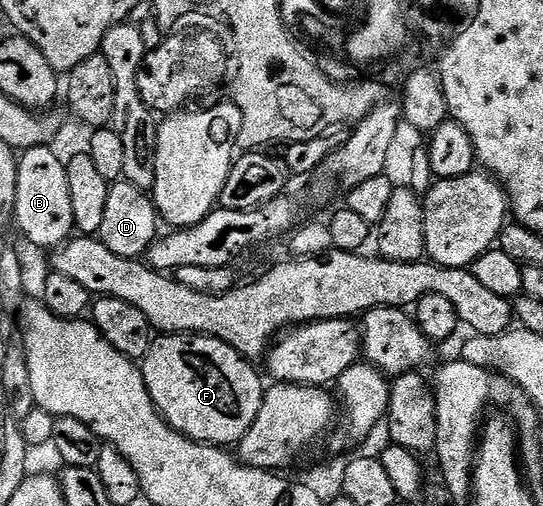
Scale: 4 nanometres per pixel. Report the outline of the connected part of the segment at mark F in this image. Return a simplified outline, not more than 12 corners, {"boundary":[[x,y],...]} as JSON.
{"boundary":[[162,335],[140,360],[172,430],[237,445],[264,394],[210,335]]}

